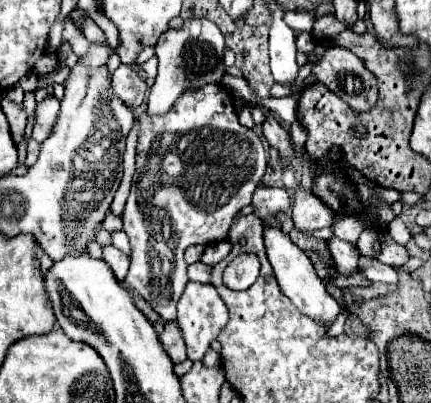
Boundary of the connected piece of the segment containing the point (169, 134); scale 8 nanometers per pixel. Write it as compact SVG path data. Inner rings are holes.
M222 84L204 86L204 90L184 94L168 118L152 118L152 122L148 122L148 118L140 114L136 174L122 214L124 232L132 246L130 270L124 278L124 288L138 292L164 318L164 322L174 322L176 302L188 284L184 250L192 244L207 245L226 238L236 212L252 202L252 194L264 178L266 168L268 160L260 138L238 122L234 98Z

